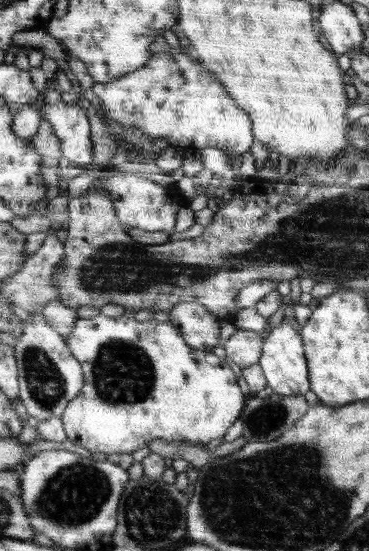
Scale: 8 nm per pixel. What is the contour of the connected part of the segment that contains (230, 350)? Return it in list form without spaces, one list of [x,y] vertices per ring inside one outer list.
[[[252,330],[235,331],[222,346],[226,357],[231,358],[240,368],[259,362],[264,339]]]

